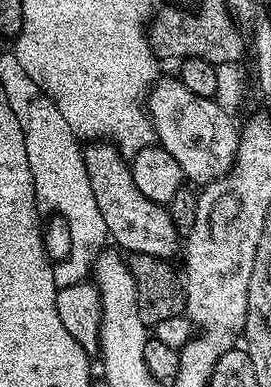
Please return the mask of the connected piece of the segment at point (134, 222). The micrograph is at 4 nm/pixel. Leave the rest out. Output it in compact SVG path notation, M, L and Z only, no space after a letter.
M90 141L84 146L87 179L91 179L91 191L95 195L95 204L107 223L109 237L126 254L142 253L173 259L179 253L179 230L171 219L168 208L157 205L135 187L135 179L130 162L119 152L116 145L102 141Z

